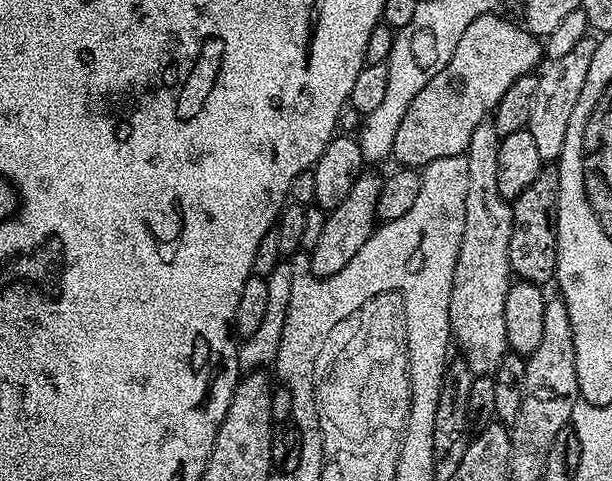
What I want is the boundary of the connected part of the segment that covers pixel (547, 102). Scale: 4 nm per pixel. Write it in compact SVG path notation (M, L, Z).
M588 38L577 42L569 54L550 61L538 73L537 94L533 98L533 114L529 114L527 128L533 134L537 150L544 162L558 161L565 146L565 130L569 130L569 118L573 114L573 106L577 106L577 98L581 98L581 90L585 86L585 78L589 75L589 65L593 62L596 41Z

